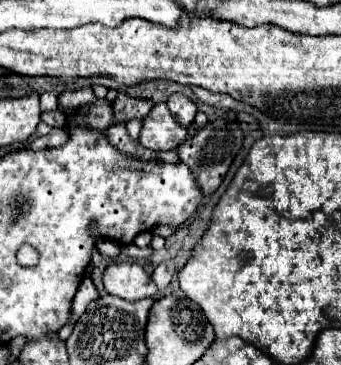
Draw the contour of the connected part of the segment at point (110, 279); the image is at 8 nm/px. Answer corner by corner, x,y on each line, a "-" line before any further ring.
111,262
103,272
105,290
127,302
137,302
157,294
151,276
137,262

